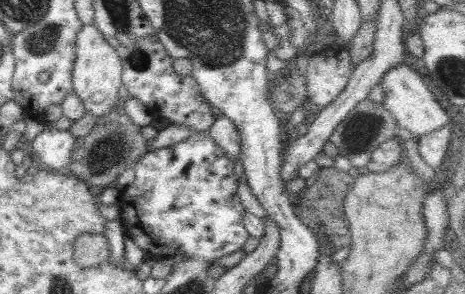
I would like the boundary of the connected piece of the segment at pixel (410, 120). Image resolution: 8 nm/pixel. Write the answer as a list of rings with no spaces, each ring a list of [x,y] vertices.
[[[401,63],[386,70],[378,84],[381,85],[385,95],[382,105],[393,115],[399,128],[406,128],[414,137],[418,138],[428,132],[449,126],[449,115],[446,110],[435,99],[423,77],[408,65]]]

